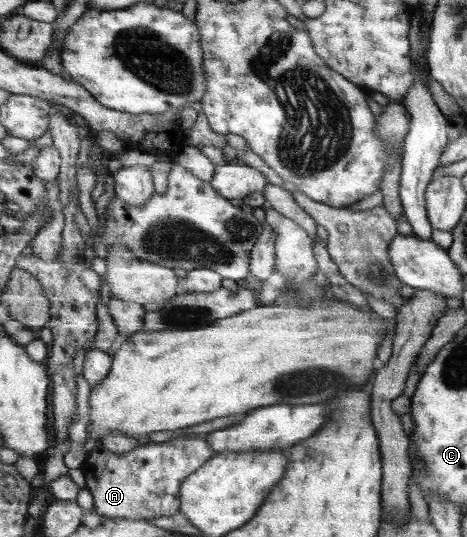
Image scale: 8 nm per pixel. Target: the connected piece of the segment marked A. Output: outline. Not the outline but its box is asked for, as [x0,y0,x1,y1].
[83,434,214,520]

